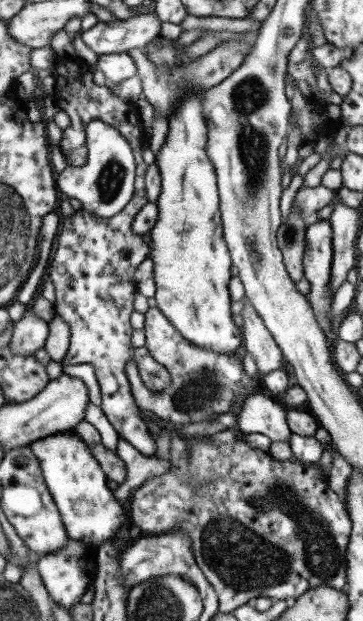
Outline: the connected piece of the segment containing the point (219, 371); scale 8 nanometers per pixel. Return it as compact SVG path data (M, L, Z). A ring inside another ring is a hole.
M149 307L144 316L144 347L152 359L165 367L170 374L169 386L161 392L145 388L143 380L137 374L127 374L131 396L140 410L148 410L157 418L173 423L177 428L187 427L190 423L215 421L215 418L227 420L231 403L237 396L245 396L260 388L259 378L247 378L241 366L242 353L209 352L197 348L181 338L177 328L155 307Z

